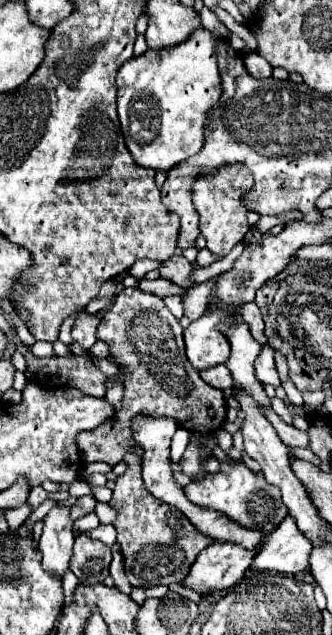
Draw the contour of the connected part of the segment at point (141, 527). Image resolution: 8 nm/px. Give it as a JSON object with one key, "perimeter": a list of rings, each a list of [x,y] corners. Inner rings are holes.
{"perimeter":[[[126,454],[124,462],[128,464],[128,470],[124,472],[124,476],[116,480],[116,488],[108,504],[116,510],[116,520],[112,522],[112,526],[116,528],[118,542],[122,546],[126,576],[132,586],[140,588],[158,586],[158,584],[168,586],[172,582],[182,582],[182,578],[188,576],[196,556],[206,546],[210,546],[212,540],[200,534],[180,510],[174,510],[174,506],[170,504],[158,502],[146,490],[142,482],[140,456]]]}

